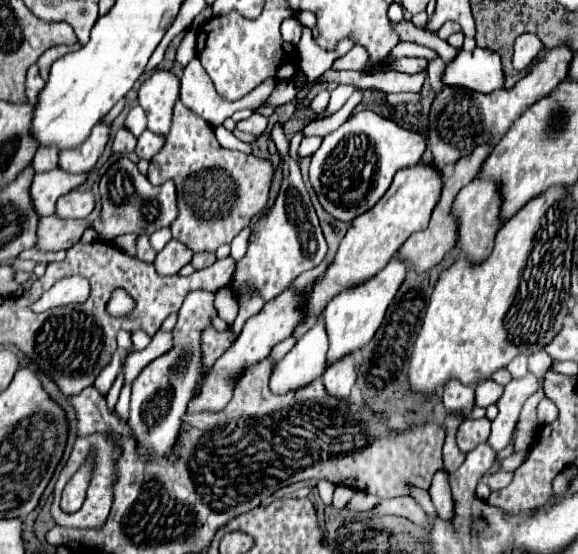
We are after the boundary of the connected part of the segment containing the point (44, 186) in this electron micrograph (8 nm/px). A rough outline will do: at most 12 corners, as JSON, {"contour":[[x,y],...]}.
{"contour":[[58,167],[36,173],[30,185],[38,217],[52,215],[56,199],[84,183]]}

